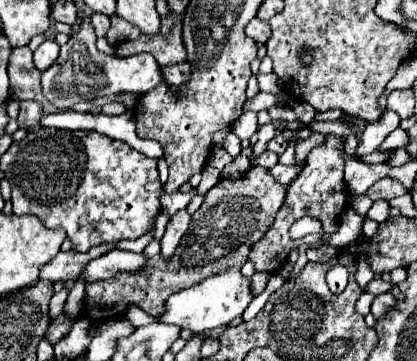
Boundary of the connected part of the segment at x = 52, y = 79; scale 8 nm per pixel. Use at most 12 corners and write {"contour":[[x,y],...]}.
{"contour":[[89,17],[41,75],[59,111],[163,83],[149,53],[101,53]]}

